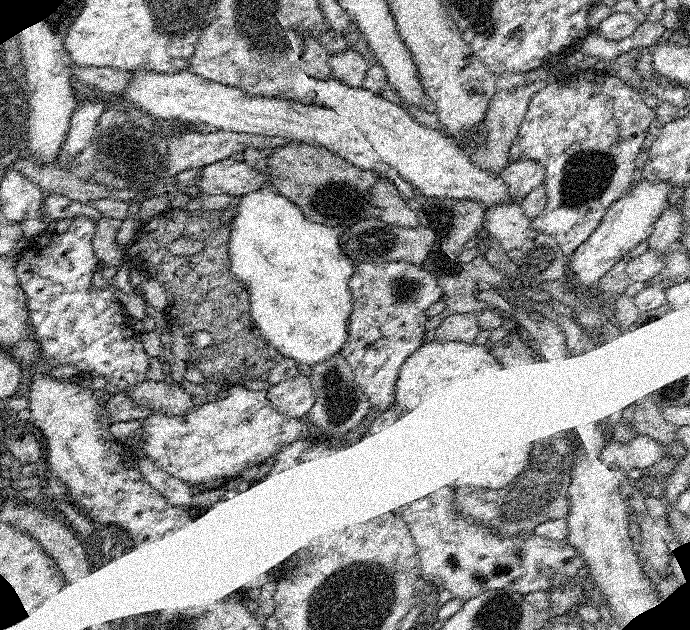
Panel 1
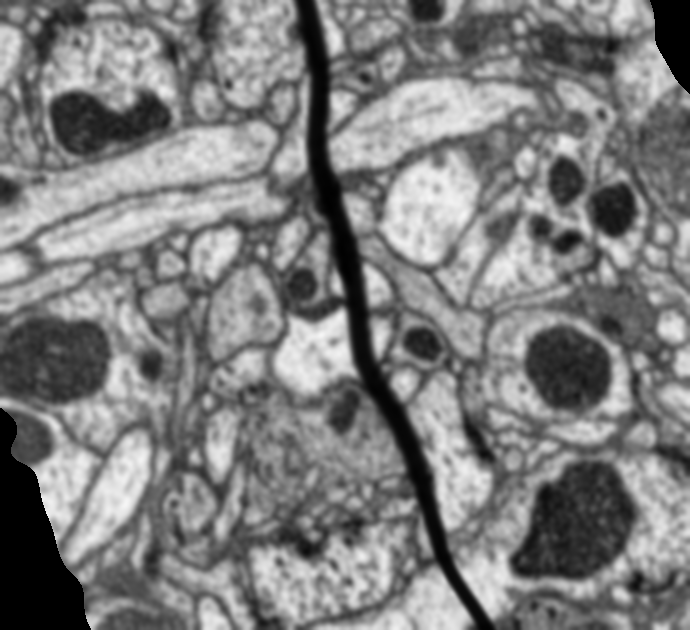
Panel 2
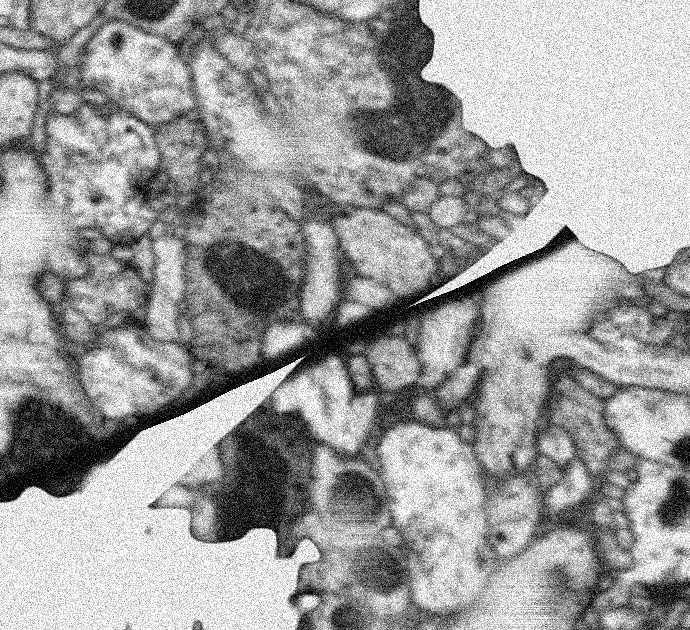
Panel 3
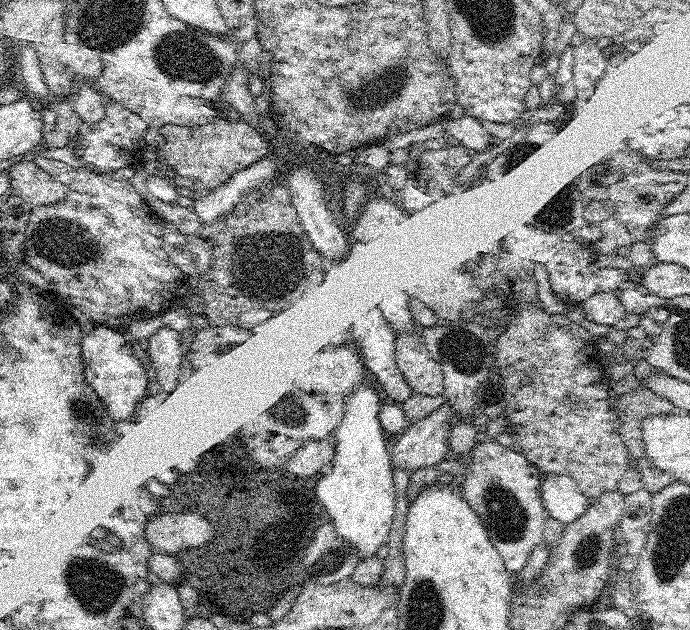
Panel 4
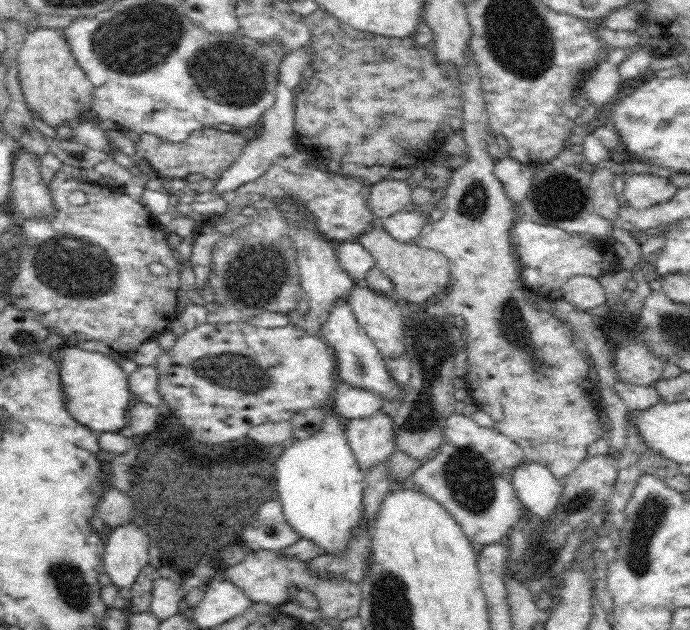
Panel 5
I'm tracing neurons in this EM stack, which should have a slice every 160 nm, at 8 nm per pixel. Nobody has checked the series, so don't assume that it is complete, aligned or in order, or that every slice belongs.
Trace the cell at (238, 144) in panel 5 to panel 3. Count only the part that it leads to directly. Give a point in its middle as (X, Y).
(182, 146)

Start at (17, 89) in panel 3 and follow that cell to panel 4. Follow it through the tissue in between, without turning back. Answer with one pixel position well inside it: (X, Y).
(13, 132)

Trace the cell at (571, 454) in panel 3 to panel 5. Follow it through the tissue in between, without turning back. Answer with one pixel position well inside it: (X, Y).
(539, 490)

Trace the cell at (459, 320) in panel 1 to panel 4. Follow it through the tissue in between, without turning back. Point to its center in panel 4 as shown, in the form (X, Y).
(413, 357)

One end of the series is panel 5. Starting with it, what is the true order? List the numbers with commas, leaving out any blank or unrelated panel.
5, 4, 3, 2, 1

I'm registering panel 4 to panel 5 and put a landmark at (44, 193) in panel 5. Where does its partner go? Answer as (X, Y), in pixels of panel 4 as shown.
(38, 167)

